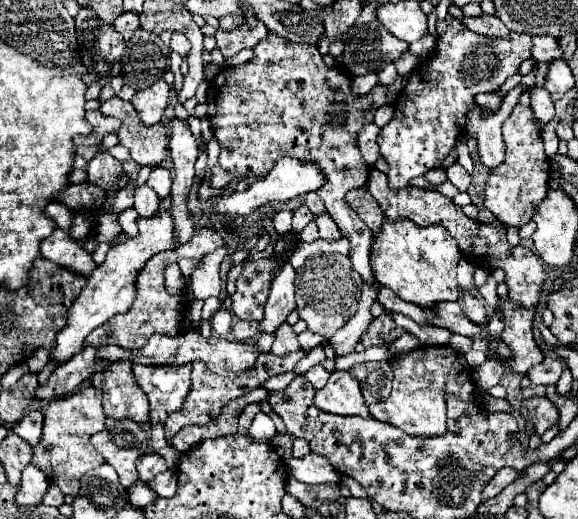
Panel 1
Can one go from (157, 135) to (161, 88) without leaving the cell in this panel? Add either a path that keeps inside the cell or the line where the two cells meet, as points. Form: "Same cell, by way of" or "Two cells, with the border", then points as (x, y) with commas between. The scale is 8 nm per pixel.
Two cells, with the border (130, 101), (131, 105), (139, 112), (143, 123), (154, 125), (162, 121)

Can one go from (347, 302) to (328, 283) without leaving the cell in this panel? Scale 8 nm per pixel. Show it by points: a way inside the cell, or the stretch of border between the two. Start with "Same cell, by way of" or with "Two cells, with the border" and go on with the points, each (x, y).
Same cell, by way of (341, 291)

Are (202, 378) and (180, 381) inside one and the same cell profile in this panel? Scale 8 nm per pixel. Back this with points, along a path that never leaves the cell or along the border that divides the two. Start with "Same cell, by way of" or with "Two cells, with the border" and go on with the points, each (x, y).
Two cells, with the border (164, 424), (169, 415), (183, 408), (184, 400), (187, 399), (188, 392), (191, 392), (191, 364)

